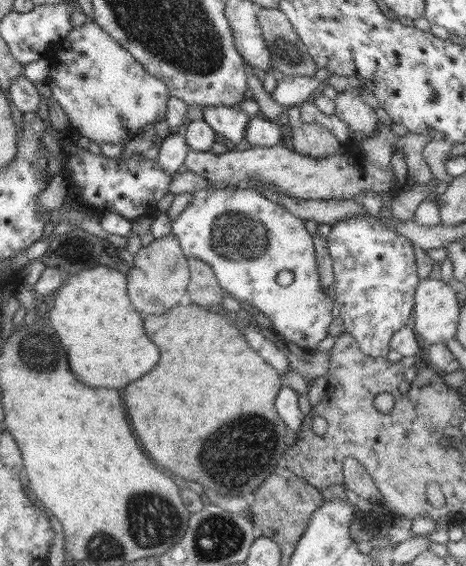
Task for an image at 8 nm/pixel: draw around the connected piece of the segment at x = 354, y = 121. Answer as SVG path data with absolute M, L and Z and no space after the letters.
M353 89L338 93L335 100L335 114L356 134L370 136L377 130L379 121L372 106L366 104L361 94Z

